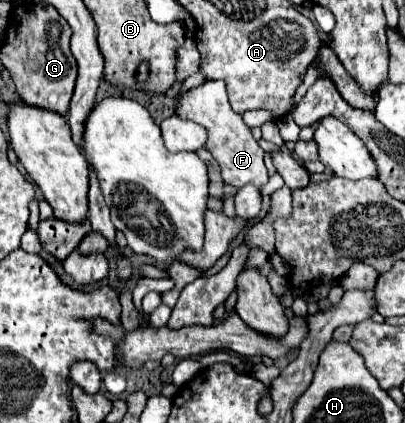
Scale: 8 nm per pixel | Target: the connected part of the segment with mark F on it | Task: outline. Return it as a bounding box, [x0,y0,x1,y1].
[177,81,269,187]

